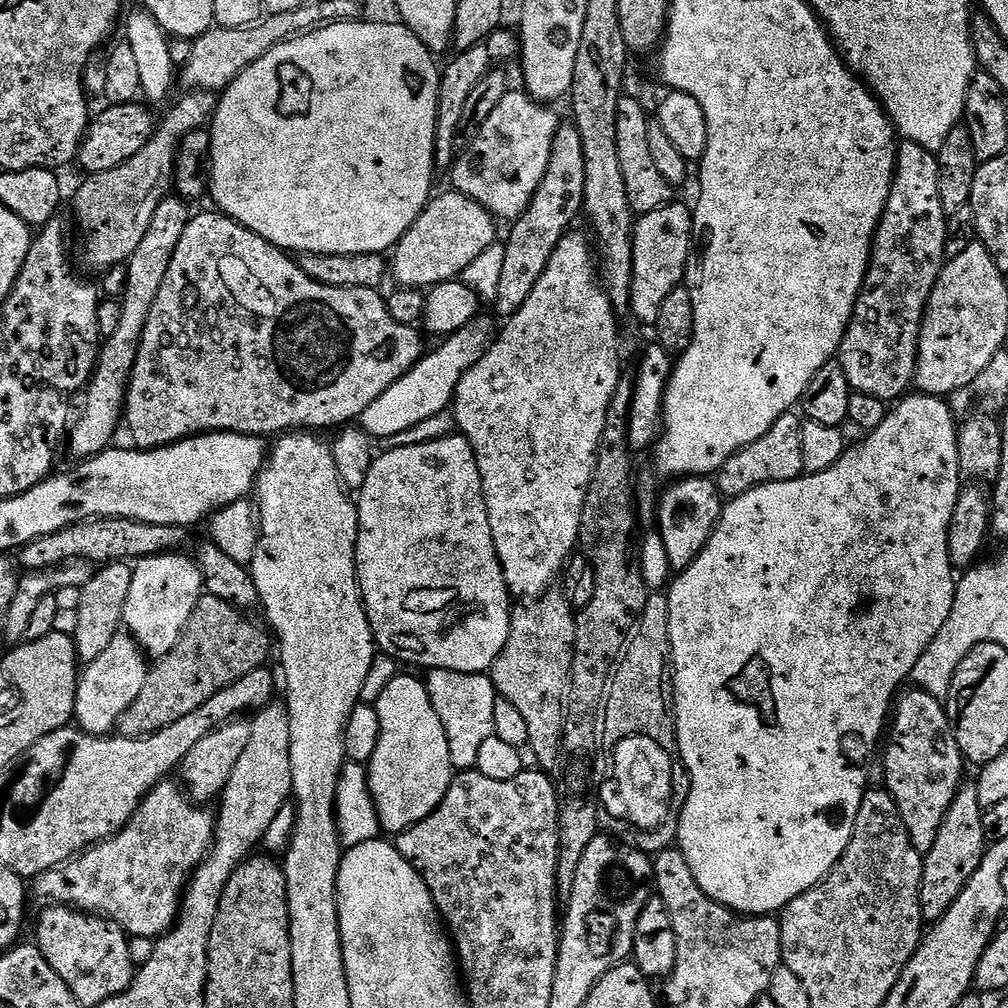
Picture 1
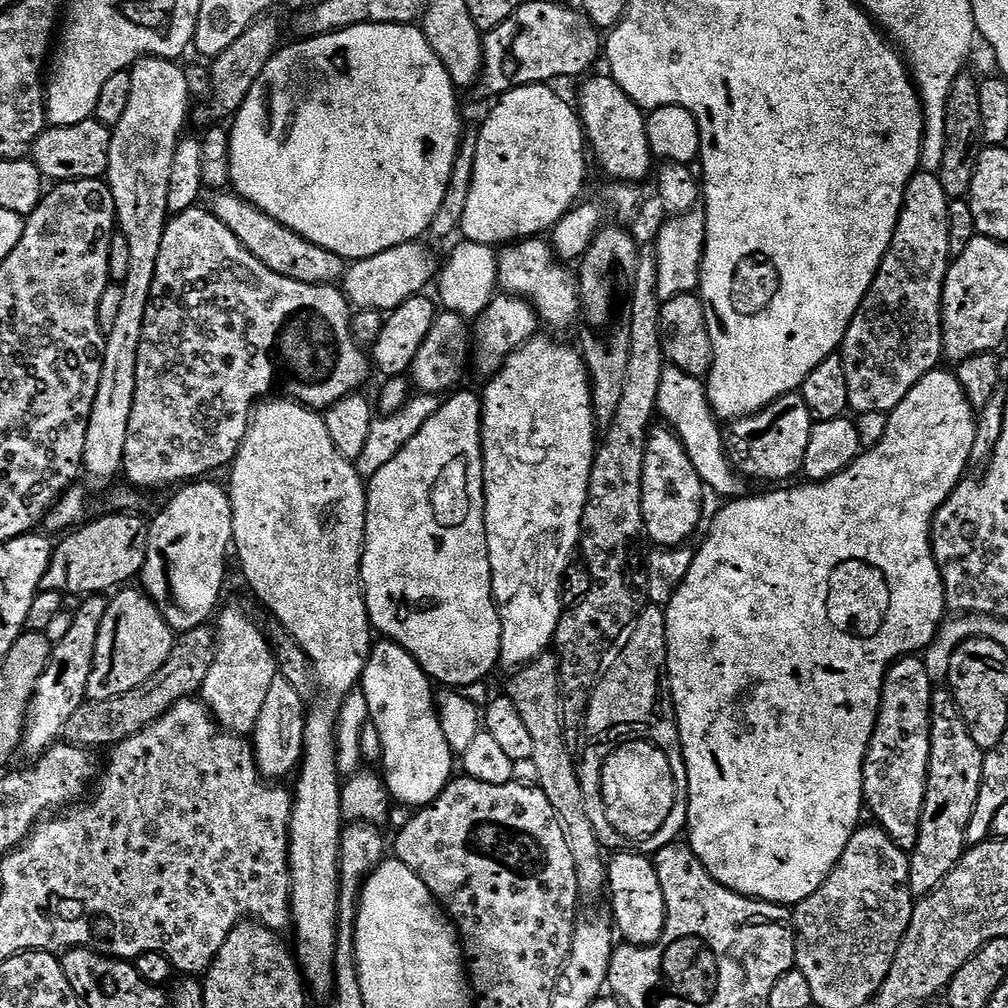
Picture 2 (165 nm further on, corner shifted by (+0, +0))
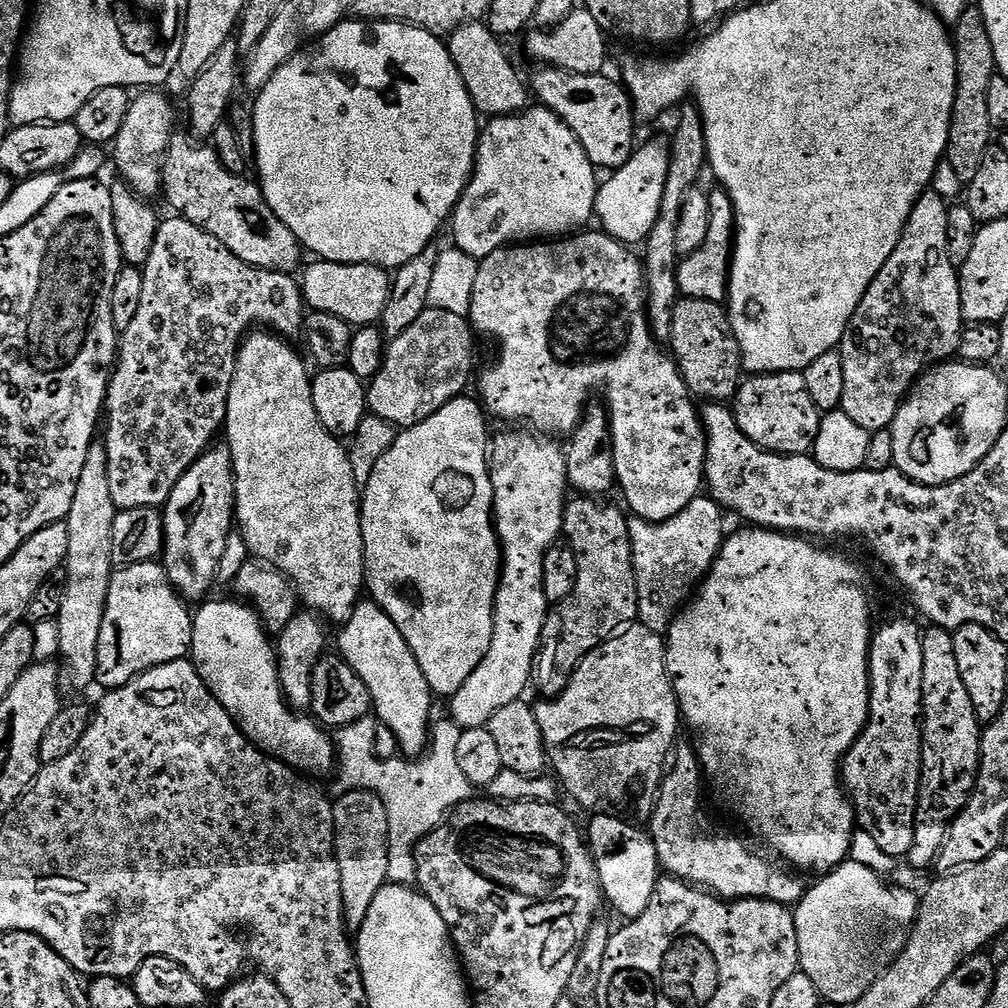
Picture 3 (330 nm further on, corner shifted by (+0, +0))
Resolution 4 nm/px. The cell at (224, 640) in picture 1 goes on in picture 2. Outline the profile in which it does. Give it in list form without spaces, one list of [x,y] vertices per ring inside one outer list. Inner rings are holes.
[[[205,626],[183,633],[173,643],[170,658],[166,658],[166,662],[162,662],[160,669],[150,674],[142,686],[126,690],[126,694],[118,694],[118,698],[85,699],[84,704],[74,710],[70,722],[66,722],[63,739],[89,750],[108,750],[138,734],[147,724],[152,724],[159,716],[169,712],[179,700],[195,697],[204,687],[204,679],[214,655],[214,632],[210,629]]]

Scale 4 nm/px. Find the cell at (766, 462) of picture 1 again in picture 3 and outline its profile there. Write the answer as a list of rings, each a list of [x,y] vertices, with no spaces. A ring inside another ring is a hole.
[[[803,372],[749,375],[734,397],[734,411],[742,434],[767,452],[777,452],[780,456],[803,456],[811,453],[818,438],[822,414],[806,390]]]

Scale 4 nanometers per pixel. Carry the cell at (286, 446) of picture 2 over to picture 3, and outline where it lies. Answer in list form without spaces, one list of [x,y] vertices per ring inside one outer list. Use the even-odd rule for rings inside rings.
[[[260,330],[255,334],[249,335],[241,343],[240,353],[236,356],[234,382],[230,382],[228,413],[224,419],[223,426],[226,436],[228,432],[226,446],[232,452],[232,473],[236,475],[234,520],[238,525],[238,532],[245,540],[249,553],[255,559],[265,560],[268,564],[276,567],[279,572],[283,572],[296,588],[296,594],[300,597],[305,609],[319,612],[325,621],[331,622],[333,625],[336,623],[336,626],[343,626],[348,623],[348,619],[354,614],[354,610],[357,604],[360,603],[362,593],[366,588],[364,579],[364,543],[362,542],[362,522],[360,521],[362,492],[357,487],[354,471],[351,469],[349,449],[337,437],[331,436],[326,430],[326,426],[322,426],[322,422],[318,418],[318,410],[312,401],[312,376],[310,371],[308,372],[309,365],[306,363],[305,357],[303,355],[300,357],[288,344],[291,343],[287,339]]]

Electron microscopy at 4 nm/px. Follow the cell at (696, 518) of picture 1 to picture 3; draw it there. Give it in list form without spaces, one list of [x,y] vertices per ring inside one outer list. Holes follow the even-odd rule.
[[[603,230],[588,231],[551,242],[521,242],[499,248],[480,261],[468,316],[481,337],[493,336],[500,343],[500,357],[481,376],[479,373],[478,396],[489,417],[509,420],[512,426],[519,425],[519,420],[532,420],[531,427],[540,434],[571,434],[590,403],[588,392],[604,387],[603,399],[612,423],[616,482],[619,491],[624,491],[623,503],[630,512],[632,507],[633,517],[657,524],[686,510],[705,487],[704,424],[675,359],[656,345],[657,337],[648,325],[641,257]]]

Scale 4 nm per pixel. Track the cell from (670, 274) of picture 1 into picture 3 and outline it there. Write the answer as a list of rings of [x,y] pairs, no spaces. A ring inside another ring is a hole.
[[[716,186],[708,192],[710,223],[706,238],[694,254],[683,257],[676,271],[680,295],[684,298],[702,298],[706,302],[724,304],[728,298],[728,275],[732,269],[732,246],[736,231],[736,215],[727,192]]]

